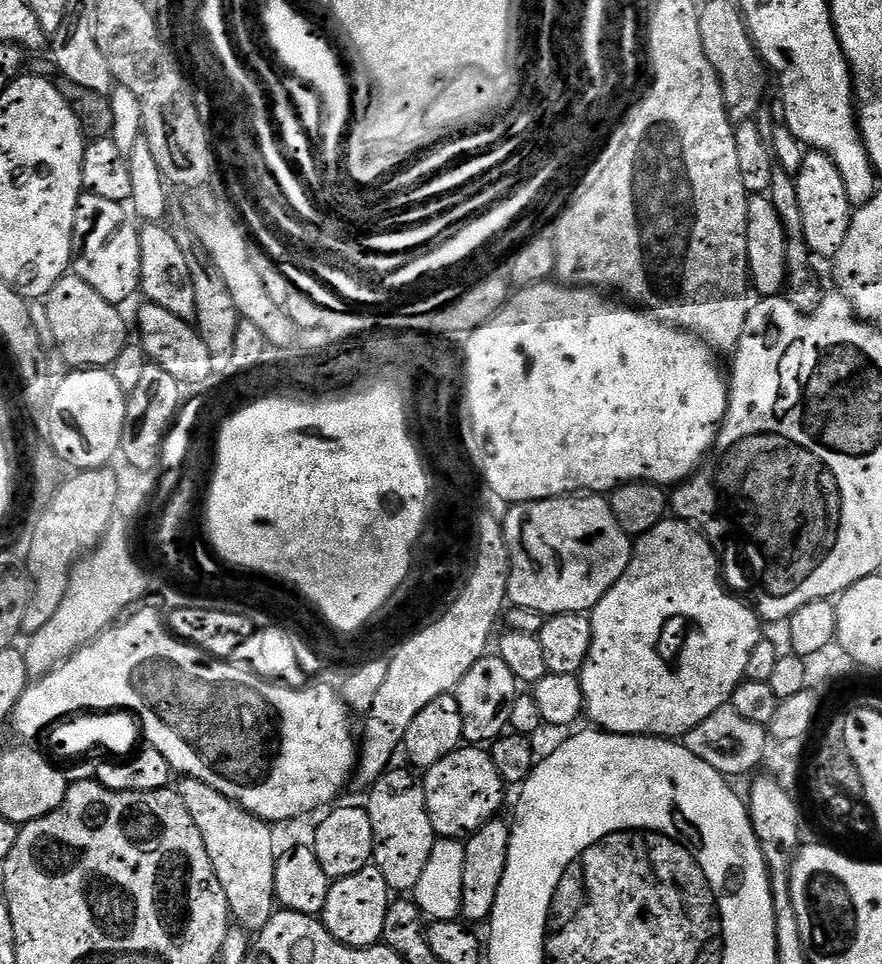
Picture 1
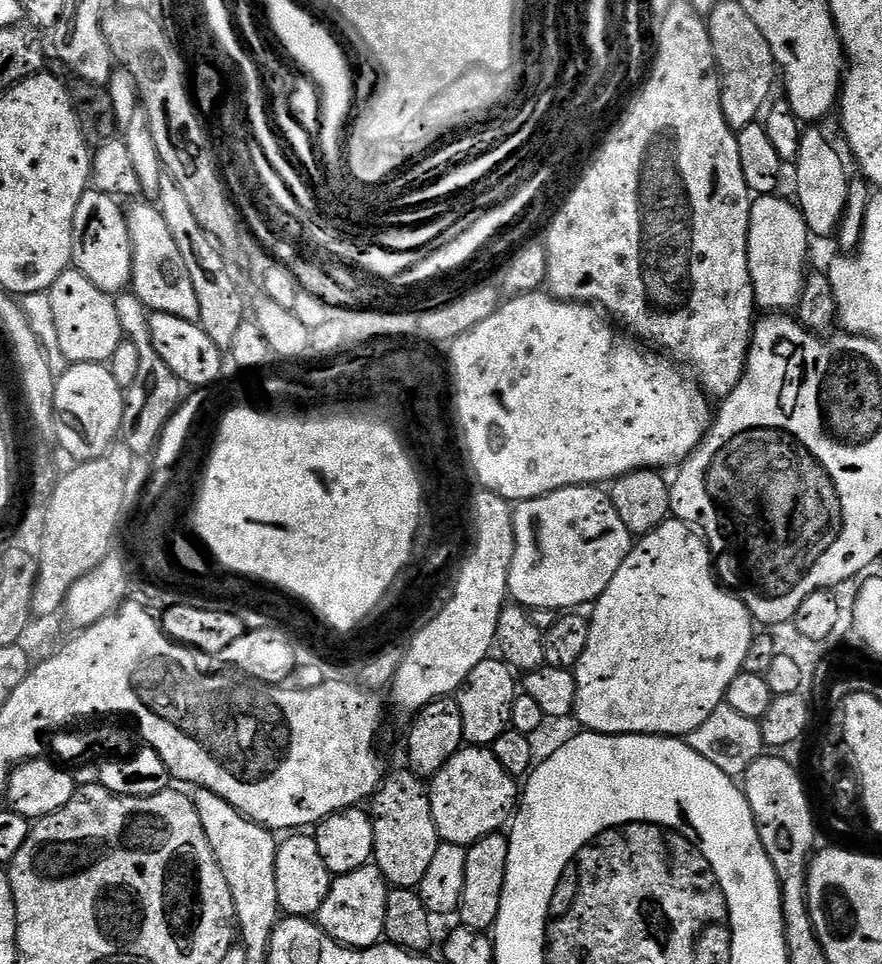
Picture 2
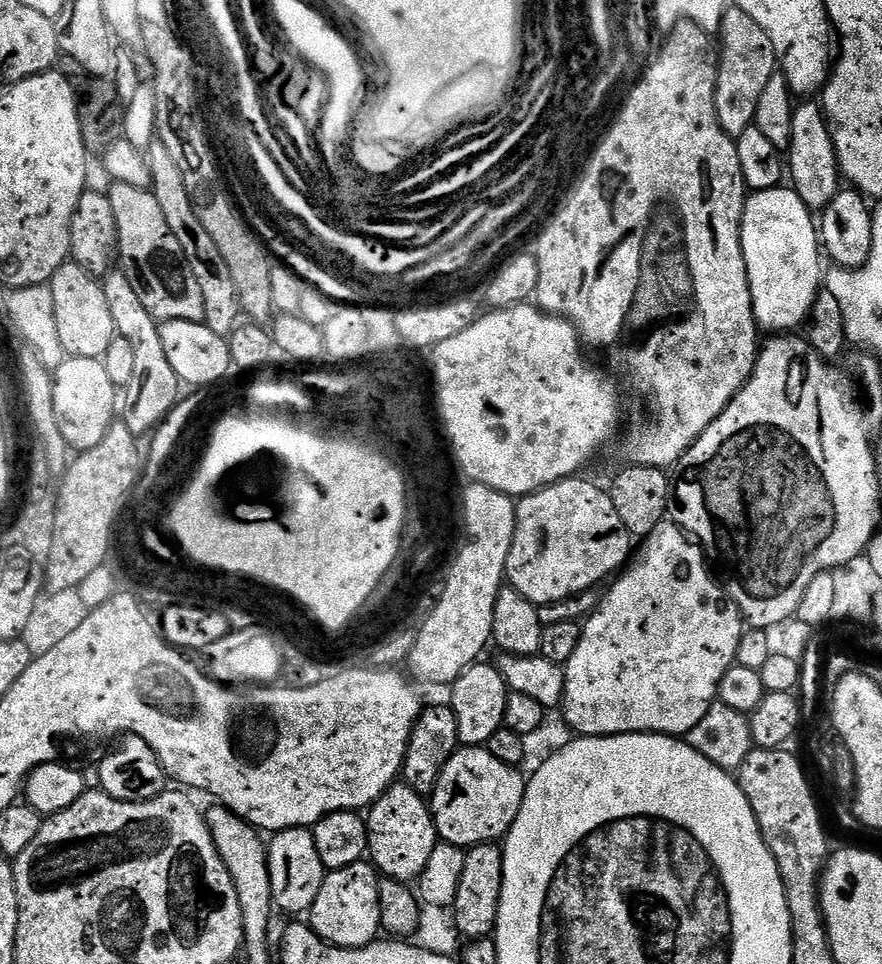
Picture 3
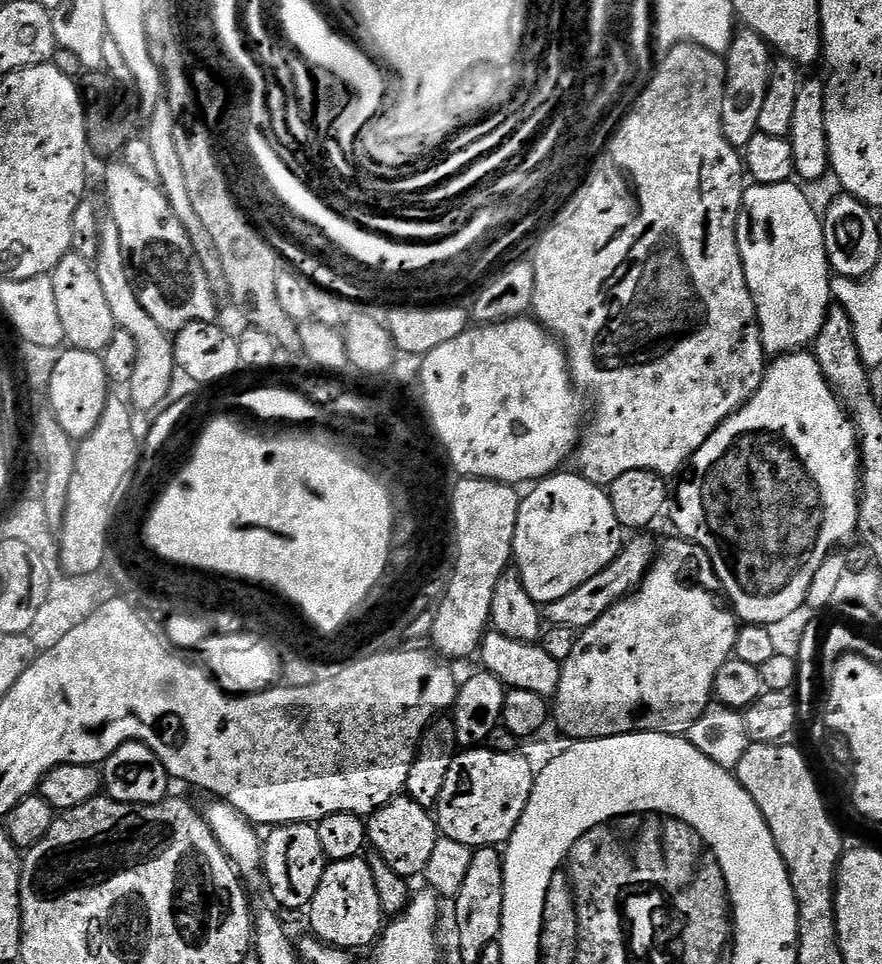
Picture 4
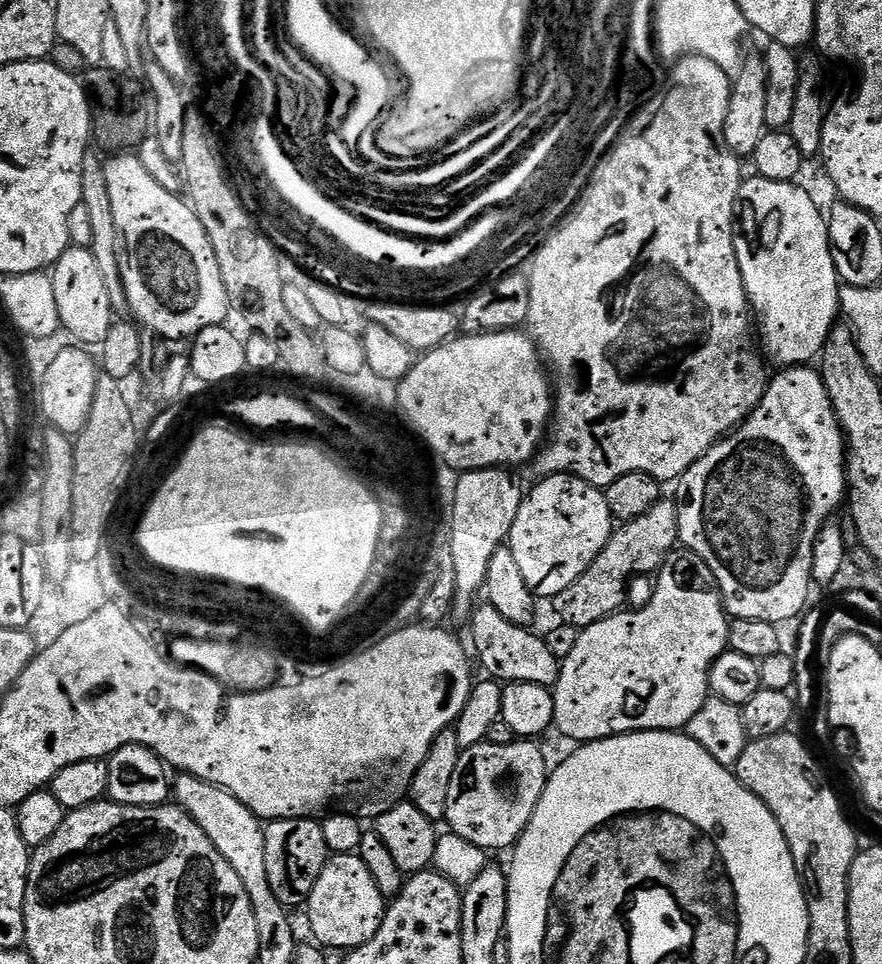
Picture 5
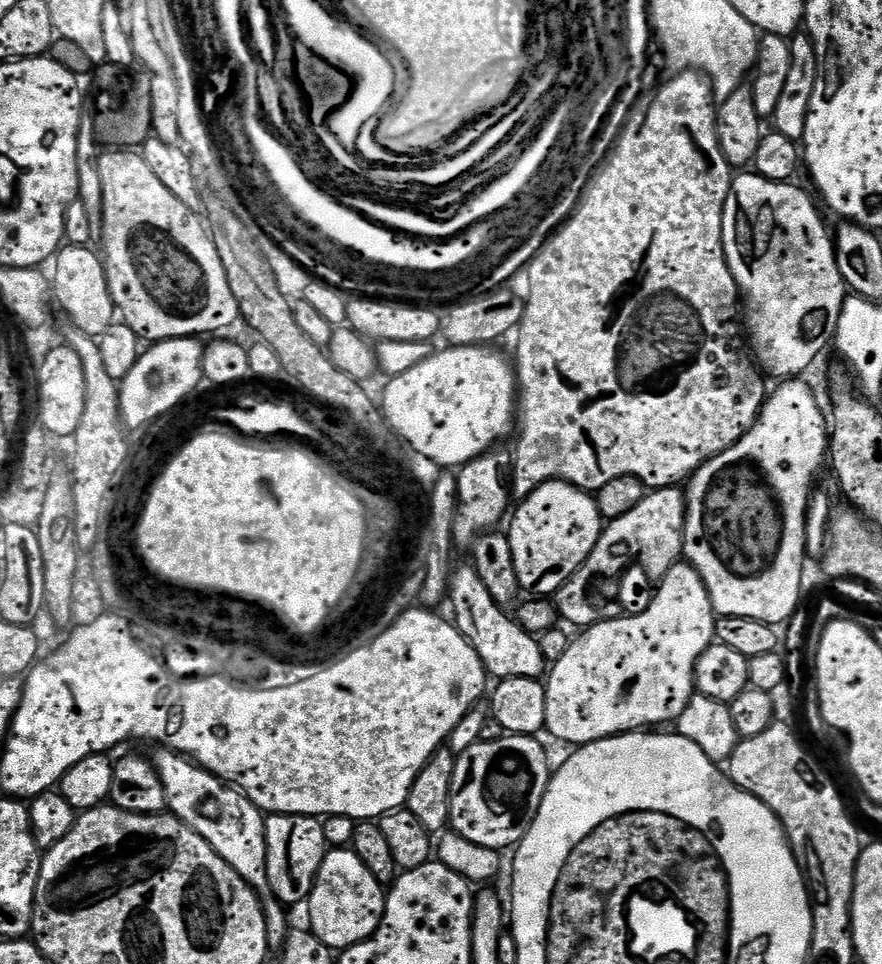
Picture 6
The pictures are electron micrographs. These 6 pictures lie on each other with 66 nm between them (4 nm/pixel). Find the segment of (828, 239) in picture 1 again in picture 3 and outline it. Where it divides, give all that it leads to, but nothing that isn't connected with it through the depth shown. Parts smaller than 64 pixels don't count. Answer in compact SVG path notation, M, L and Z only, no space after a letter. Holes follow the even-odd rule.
M808 98L805 104L797 103L794 114L794 134L790 146L786 149L786 164L790 169L791 187L796 189L798 198L808 208L823 210L832 203L842 188L842 173L836 157L836 147L832 141L832 129L828 126L828 117L815 99Z

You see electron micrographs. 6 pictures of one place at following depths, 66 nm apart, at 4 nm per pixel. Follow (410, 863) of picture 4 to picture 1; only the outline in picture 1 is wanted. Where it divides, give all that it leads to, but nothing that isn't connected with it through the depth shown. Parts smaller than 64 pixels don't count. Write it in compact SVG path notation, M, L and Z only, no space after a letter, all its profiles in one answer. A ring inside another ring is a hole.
M393 766L383 772L367 789L366 801L374 830L374 867L382 870L382 878L386 878L389 889L396 894L411 893L418 886L418 878L422 878L422 870L430 862L430 850L434 850L438 839L426 810L423 779L415 771L404 768Z

